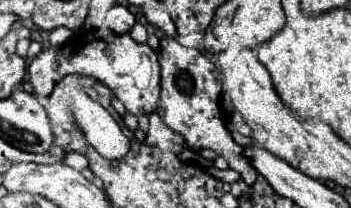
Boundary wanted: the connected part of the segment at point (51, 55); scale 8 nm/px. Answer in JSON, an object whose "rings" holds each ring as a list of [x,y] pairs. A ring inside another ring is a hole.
{"rings":[[[55,49],[41,51],[29,65],[29,83],[33,85],[37,95],[49,97],[55,83],[57,83],[57,53]]]}

